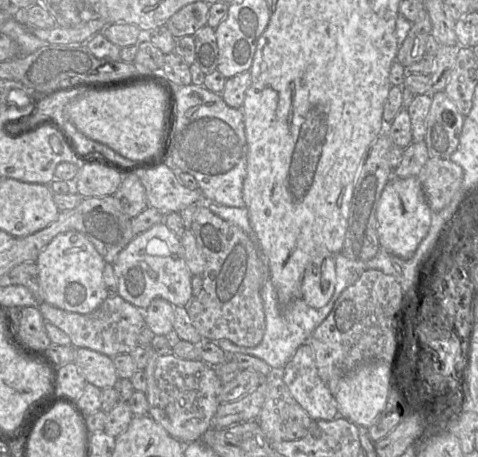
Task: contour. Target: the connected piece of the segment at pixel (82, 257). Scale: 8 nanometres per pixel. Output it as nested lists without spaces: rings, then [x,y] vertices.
[[[79,231],[59,233],[40,252],[36,265],[43,301],[50,305],[70,312],[88,314],[109,297],[103,279],[106,262],[89,238]]]

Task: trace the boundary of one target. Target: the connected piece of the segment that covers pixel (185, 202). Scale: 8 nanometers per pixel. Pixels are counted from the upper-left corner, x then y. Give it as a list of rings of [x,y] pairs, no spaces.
[[[163,164],[140,173],[146,190],[148,206],[156,208],[163,215],[180,212],[191,204],[204,201],[200,189],[189,189],[178,179],[177,171]]]

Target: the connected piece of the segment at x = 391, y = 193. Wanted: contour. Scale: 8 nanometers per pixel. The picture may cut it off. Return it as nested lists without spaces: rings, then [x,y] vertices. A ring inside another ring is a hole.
[[[391,177],[381,193],[376,219],[380,247],[402,259],[413,257],[431,225],[431,209],[418,177]]]

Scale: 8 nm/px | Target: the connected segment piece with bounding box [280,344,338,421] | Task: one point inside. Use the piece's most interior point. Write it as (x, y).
(300, 374)

